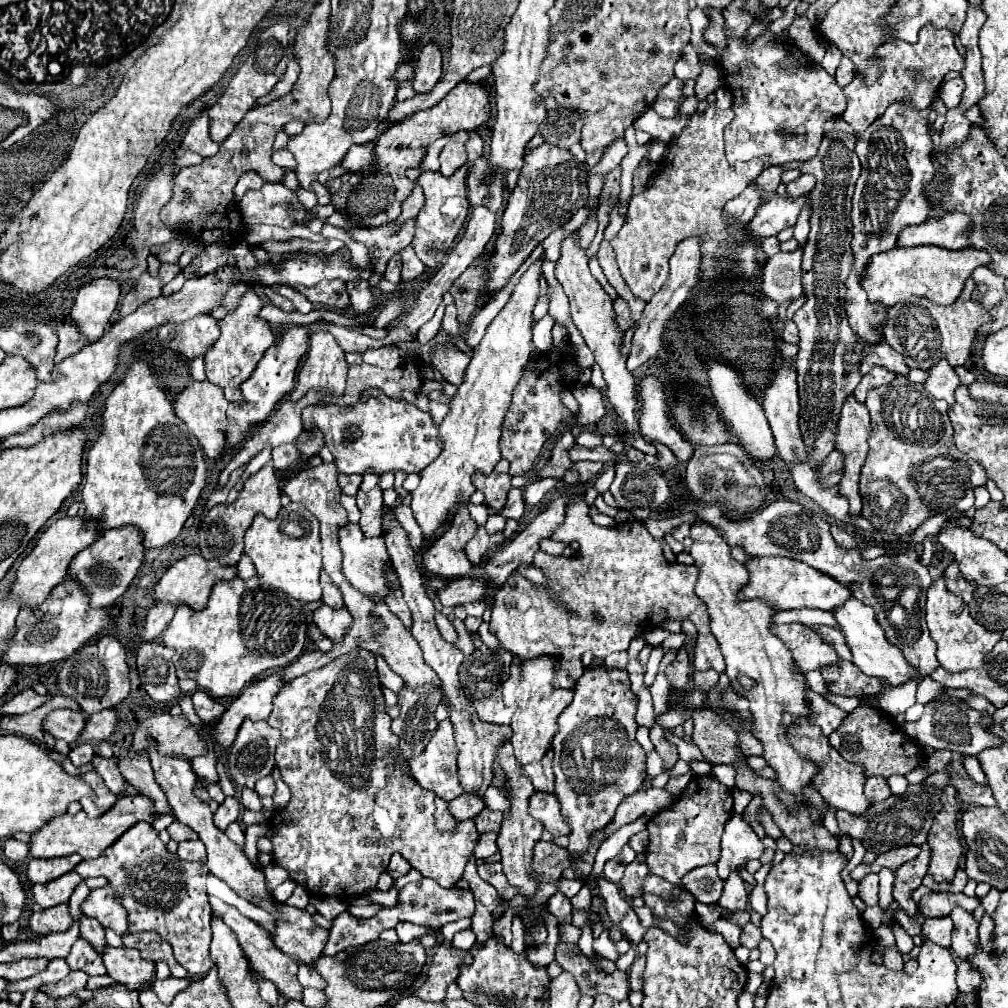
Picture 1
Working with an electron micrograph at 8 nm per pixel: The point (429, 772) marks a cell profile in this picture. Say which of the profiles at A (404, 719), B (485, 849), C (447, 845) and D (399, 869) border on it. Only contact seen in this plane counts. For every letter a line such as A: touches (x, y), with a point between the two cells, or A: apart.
A: touches (426, 745)
B: apart
C: touches (421, 785)
D: apart

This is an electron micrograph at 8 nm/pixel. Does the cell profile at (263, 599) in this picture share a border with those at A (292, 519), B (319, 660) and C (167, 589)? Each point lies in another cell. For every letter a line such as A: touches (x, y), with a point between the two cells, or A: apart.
A: touches (279, 589)
B: touches (291, 662)
C: touches (207, 598)

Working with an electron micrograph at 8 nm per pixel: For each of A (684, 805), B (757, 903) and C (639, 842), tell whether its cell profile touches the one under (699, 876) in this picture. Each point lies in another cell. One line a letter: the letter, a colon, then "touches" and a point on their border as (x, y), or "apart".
A: touches (696, 867)
B: apart
C: apart

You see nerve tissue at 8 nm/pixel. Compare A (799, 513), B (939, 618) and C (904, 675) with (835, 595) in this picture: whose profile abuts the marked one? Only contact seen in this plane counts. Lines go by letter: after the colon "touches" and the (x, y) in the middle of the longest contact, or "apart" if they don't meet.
A: touches (811, 567)
B: apart
C: touches (841, 605)

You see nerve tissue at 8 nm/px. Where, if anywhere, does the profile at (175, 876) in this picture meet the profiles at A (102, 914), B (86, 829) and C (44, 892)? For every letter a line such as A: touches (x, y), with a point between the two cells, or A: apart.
A: touches (121, 904)
B: touches (117, 838)
C: touches (78, 873)

